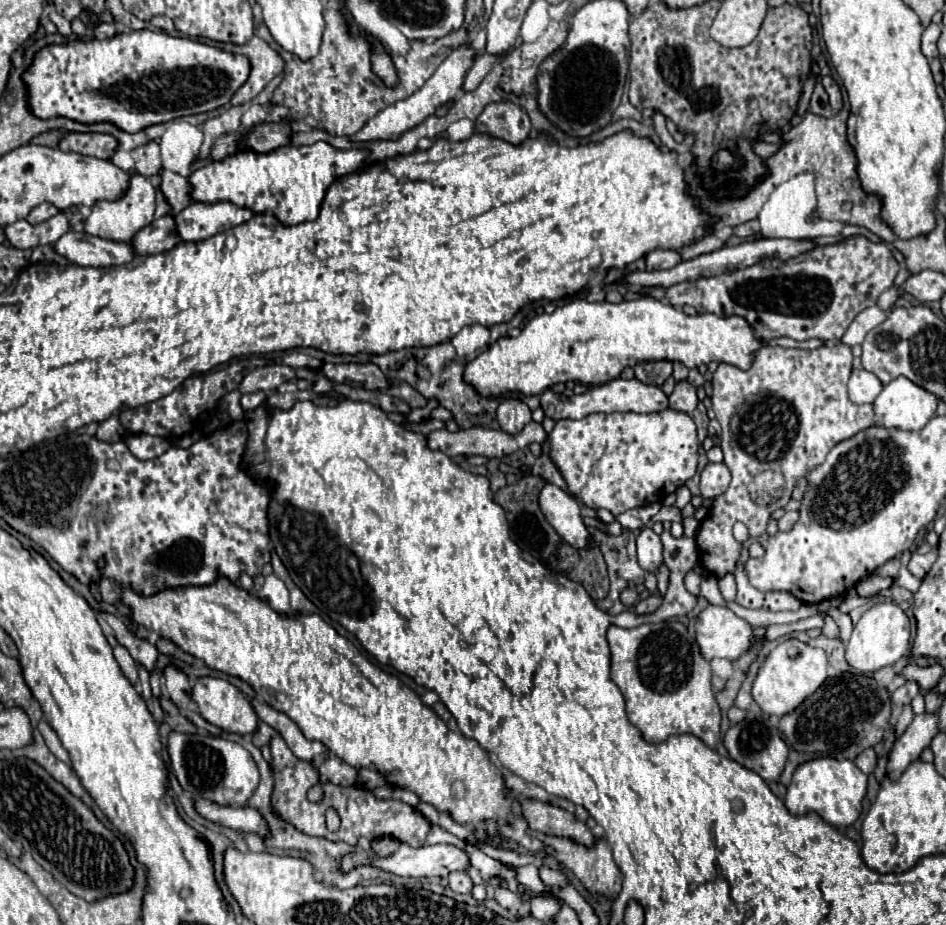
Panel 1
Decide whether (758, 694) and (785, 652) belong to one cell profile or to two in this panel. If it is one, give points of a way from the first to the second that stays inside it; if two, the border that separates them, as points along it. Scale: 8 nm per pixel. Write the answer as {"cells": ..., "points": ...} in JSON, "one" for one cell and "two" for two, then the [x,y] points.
{"cells":"one","points":[[767,671]]}

